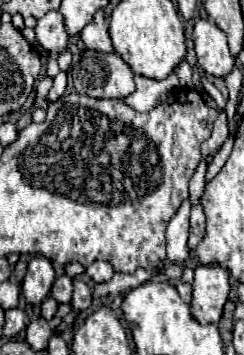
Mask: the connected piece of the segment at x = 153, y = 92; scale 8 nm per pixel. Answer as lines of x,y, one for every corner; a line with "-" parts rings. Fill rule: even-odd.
138,74
136,90
130,96
122,98
122,102
128,104
130,108
134,108
136,112
150,112
152,108
162,104
176,86
178,86
176,74
170,74
164,80
150,80
150,78
144,78

